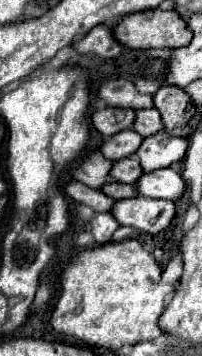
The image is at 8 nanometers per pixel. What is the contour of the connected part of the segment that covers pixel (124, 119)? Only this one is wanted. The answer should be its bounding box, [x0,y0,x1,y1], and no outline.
[92,108,134,136]

